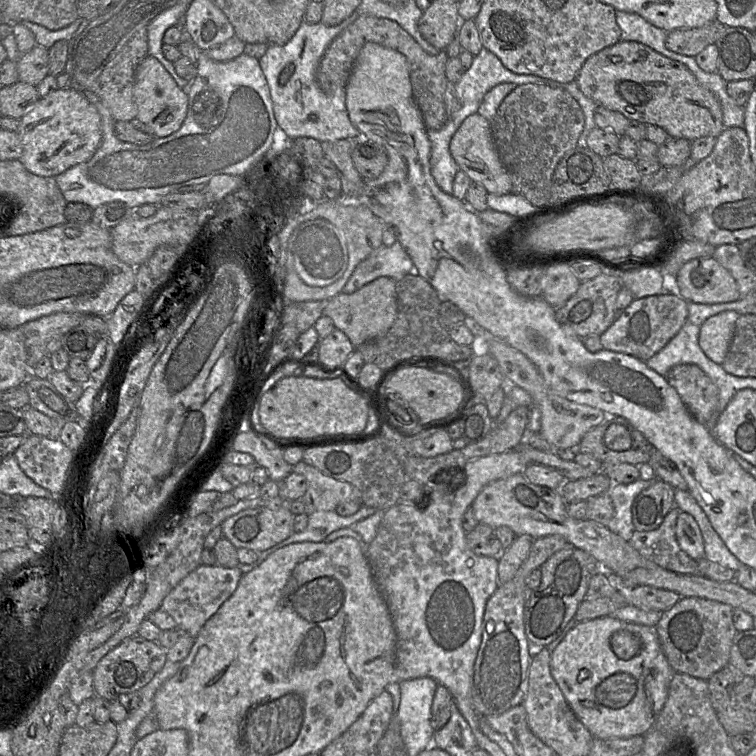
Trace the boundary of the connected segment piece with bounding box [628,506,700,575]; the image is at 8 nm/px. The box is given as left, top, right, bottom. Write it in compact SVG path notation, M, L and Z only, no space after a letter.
M673 506L657 529L635 530L628 542L644 558L665 570L685 575L700 575L697 561L680 548L676 539L676 522L680 512L682 511L678 507Z

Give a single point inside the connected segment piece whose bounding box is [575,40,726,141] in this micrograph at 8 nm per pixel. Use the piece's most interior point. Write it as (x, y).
(628, 77)

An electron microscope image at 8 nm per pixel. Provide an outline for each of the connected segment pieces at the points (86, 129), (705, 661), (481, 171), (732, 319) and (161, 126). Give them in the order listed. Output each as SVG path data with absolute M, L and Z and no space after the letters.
M59 88L45 97L40 97L19 119L17 133L22 142L20 161L25 167L38 176L55 177L93 156L102 141L101 117L96 107L74 88Z
M682 597L662 612L655 629L667 661L675 672L707 681L729 664L731 645L737 633L733 610L730 605L718 601Z
M478 112L464 119L450 141L449 150L460 170L464 171L472 181L481 183L488 193L496 195L512 193L512 178L498 155L490 121Z
M724 311L709 317L700 326L699 346L714 363L724 362L739 316L735 311Z
M147 55L137 67L133 98L137 106L136 119L149 127L155 137L165 137L177 131L186 117L186 90L181 89L162 63L151 55Z

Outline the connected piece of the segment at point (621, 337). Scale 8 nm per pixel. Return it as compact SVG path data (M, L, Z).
M676 291L634 299L602 333L603 349L625 353L647 361L661 350L688 321L687 301Z

